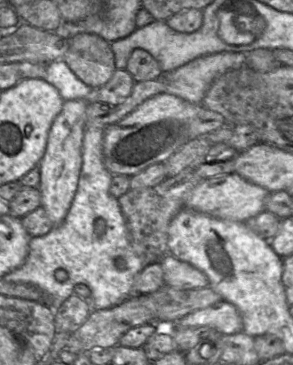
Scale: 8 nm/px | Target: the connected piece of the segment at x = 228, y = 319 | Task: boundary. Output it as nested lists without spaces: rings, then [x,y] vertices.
[[[221,300],[199,309],[167,325],[167,330],[207,326],[223,335],[243,332],[243,319],[239,310],[230,302]]]

